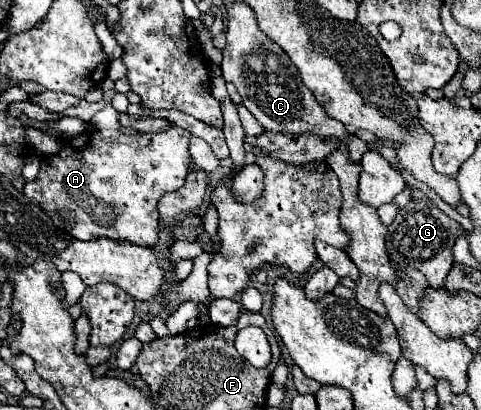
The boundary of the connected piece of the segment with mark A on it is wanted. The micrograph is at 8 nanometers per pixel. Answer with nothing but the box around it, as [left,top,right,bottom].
[24,126,190,246]

